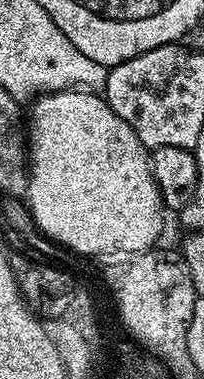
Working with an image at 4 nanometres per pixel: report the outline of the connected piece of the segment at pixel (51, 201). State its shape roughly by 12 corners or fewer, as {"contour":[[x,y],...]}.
{"contour":[[104,96],[27,117],[27,204],[74,254],[152,250],[150,150]]}

